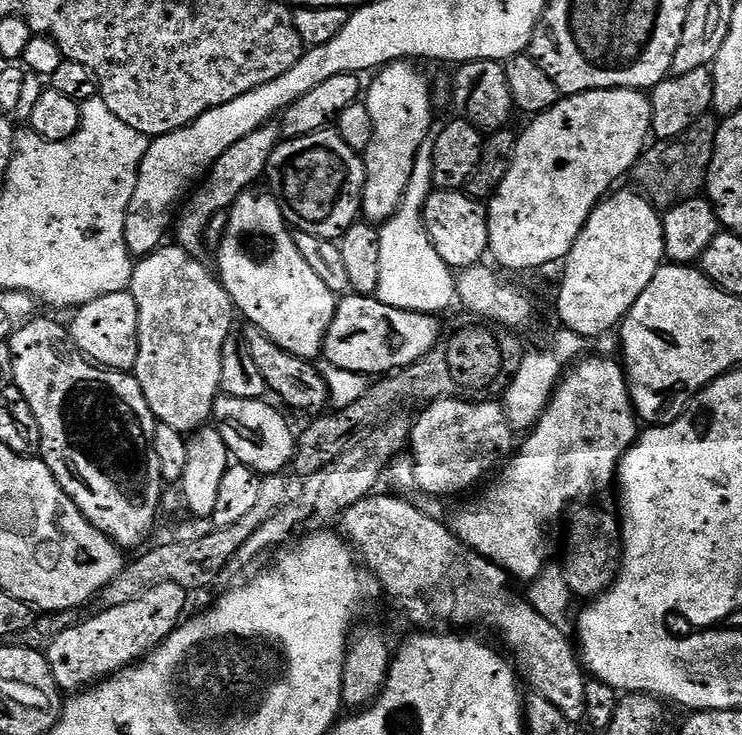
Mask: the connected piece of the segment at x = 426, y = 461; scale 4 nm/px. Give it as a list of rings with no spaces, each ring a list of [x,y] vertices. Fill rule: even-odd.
[[[442,399],[431,401],[425,408],[428,409],[411,425],[410,435],[410,452],[412,448],[410,456],[414,461],[414,476],[417,481],[420,479],[422,490],[420,492],[425,497],[456,496],[459,492],[474,487],[487,472],[495,473],[501,461],[513,451],[514,431],[508,424],[503,403],[492,400],[473,402],[471,400]]]

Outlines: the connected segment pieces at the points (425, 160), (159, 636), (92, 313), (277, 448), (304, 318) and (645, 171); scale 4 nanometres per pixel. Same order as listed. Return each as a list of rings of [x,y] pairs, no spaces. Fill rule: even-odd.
[[[429,134],[422,142],[418,150],[418,158],[414,162],[414,174],[410,174],[410,186],[406,186],[406,194],[402,198],[400,208],[389,220],[379,225],[380,253],[378,254],[378,290],[376,296],[386,302],[386,306],[401,308],[407,312],[426,312],[429,314],[441,314],[451,304],[457,303],[456,276],[453,269],[446,262],[442,262],[442,254],[434,250],[434,242],[430,242],[428,231],[424,225],[424,207],[428,197],[432,195],[432,171],[434,170],[434,142],[435,135]]]
[[[162,582],[146,590],[146,594],[134,598],[134,602],[122,602],[122,606],[100,610],[97,616],[92,616],[89,620],[81,619],[72,628],[62,630],[62,634],[58,634],[58,638],[54,638],[54,642],[46,649],[48,665],[56,679],[57,688],[68,694],[87,689],[111,676],[113,672],[147,656],[168,635],[180,627],[186,616],[184,611],[188,608],[188,599],[190,599],[190,593],[187,588],[178,586],[174,582]]]
[[[131,291],[106,294],[102,298],[94,298],[89,304],[82,304],[75,309],[76,316],[70,323],[70,335],[76,348],[83,356],[87,356],[94,364],[102,368],[111,368],[113,372],[132,372],[138,358],[138,302],[134,302]]]
[[[221,395],[212,408],[214,427],[225,439],[229,453],[258,474],[283,473],[296,454],[297,437],[294,432],[292,436],[287,418],[276,408],[271,408],[264,400],[239,400],[225,395]]]
[[[249,190],[243,192],[237,200],[232,203],[230,211],[227,213],[227,224],[224,226],[222,235],[219,237],[220,241],[220,272],[218,268],[218,279],[224,285],[224,289],[228,292],[233,305],[238,309],[242,315],[248,319],[247,323],[253,328],[261,328],[262,331],[272,339],[278,346],[282,346],[282,350],[286,350],[290,354],[294,354],[298,358],[307,360],[309,362],[315,361],[317,357],[324,351],[324,339],[328,333],[330,322],[336,313],[336,306],[338,303],[337,293],[330,290],[330,286],[326,286],[326,282],[322,282],[322,278],[318,278],[318,274],[314,274],[314,270],[310,270],[310,262],[306,262],[306,258],[302,258],[302,250],[298,250],[298,246],[292,237],[293,229],[284,221],[284,215],[280,209],[280,203],[277,202],[276,197],[269,194],[267,191],[256,192],[257,190]]]
[[[709,114],[698,118],[698,122],[694,122],[694,126],[690,126],[690,130],[684,135],[645,147],[634,169],[635,187],[660,210],[667,210],[682,200],[693,199],[699,193],[696,191],[705,187],[708,168],[716,149],[717,127],[717,117]]]

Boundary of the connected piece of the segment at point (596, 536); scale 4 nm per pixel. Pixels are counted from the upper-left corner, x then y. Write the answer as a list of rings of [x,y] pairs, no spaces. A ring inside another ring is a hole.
[[[580,506],[572,516],[572,537],[568,540],[568,553],[564,556],[562,567],[564,577],[570,586],[573,597],[591,601],[603,592],[616,579],[618,571],[618,541],[620,538],[620,525],[615,515],[600,520],[600,516],[592,508]]]

